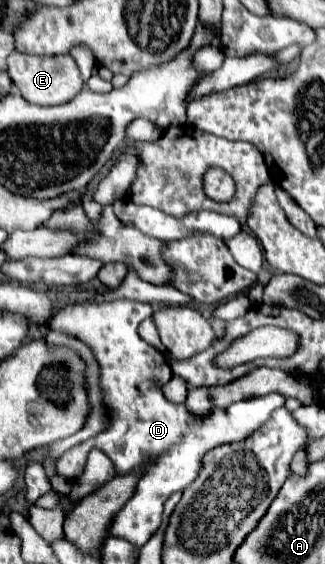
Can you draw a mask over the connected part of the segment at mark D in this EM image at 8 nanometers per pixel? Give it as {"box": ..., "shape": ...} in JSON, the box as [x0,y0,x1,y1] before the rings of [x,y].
{"box":[49,300,285,548],"shape":[[[113,300],[113,302],[105,302],[105,304],[73,304],[73,308],[63,308],[61,312],[57,312],[57,316],[49,324],[55,330],[69,332],[69,334],[77,336],[79,340],[83,340],[85,344],[89,344],[93,348],[95,358],[101,364],[101,388],[103,388],[103,396],[105,396],[105,402],[107,402],[109,414],[111,414],[109,428],[105,432],[97,434],[93,440],[81,442],[77,446],[65,450],[59,456],[57,474],[69,476],[69,478],[81,476],[83,468],[85,468],[85,462],[87,462],[87,454],[89,454],[91,448],[99,448],[101,452],[105,452],[115,462],[117,474],[131,472],[133,468],[147,464],[151,456],[157,456],[157,462],[149,464],[147,470],[145,470],[145,476],[141,476],[133,498],[125,504],[125,508],[117,514],[117,518],[111,524],[111,536],[121,536],[121,538],[129,540],[131,544],[135,544],[137,548],[147,544],[147,540],[161,526],[163,504],[167,502],[167,498],[173,492],[183,492],[199,476],[201,458],[209,450],[213,450],[213,448],[217,448],[221,444],[231,444],[231,442],[245,440],[257,428],[261,428],[261,424],[265,424],[265,420],[269,420],[273,410],[277,410],[277,408],[281,408],[285,404],[285,396],[269,394],[269,396],[261,396],[261,398],[253,398],[253,400],[243,400],[243,402],[231,404],[227,410],[213,410],[213,414],[207,416],[205,420],[189,420],[189,414],[185,412],[185,406],[165,400],[165,396],[161,392],[161,386],[169,380],[169,372],[163,372],[165,356],[161,352],[157,352],[157,348],[147,344],[137,334],[137,326],[141,324],[141,320],[145,316],[151,316],[151,314],[153,314],[153,306],[151,304],[133,302],[133,300]]]}

